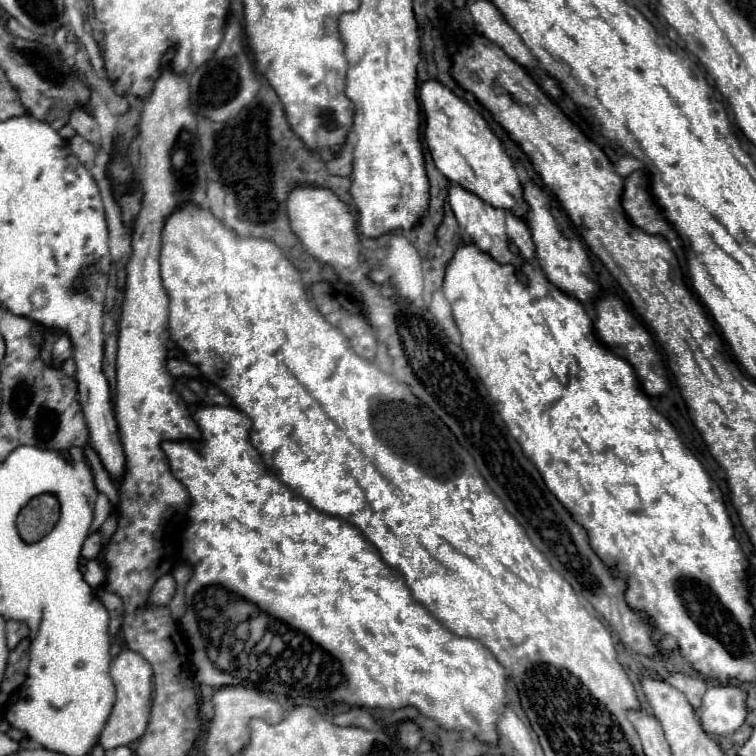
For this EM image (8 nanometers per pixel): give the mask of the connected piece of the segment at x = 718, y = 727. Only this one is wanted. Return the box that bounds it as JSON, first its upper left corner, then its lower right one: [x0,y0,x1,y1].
[701,684,747,734]

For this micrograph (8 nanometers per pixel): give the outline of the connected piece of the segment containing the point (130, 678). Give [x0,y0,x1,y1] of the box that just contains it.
[99,648,153,750]

